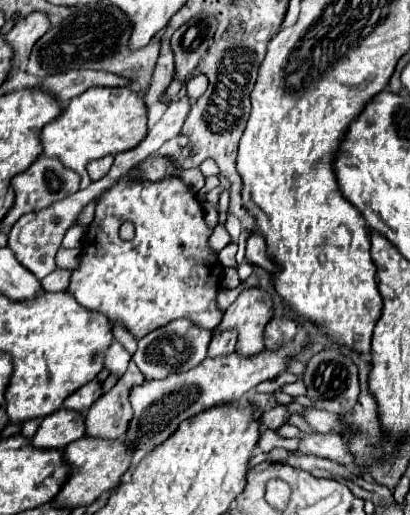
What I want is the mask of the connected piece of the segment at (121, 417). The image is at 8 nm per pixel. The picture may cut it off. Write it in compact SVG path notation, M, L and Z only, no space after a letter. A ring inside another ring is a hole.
M102 395L86 413L86 437L122 439L130 415L126 395Z

